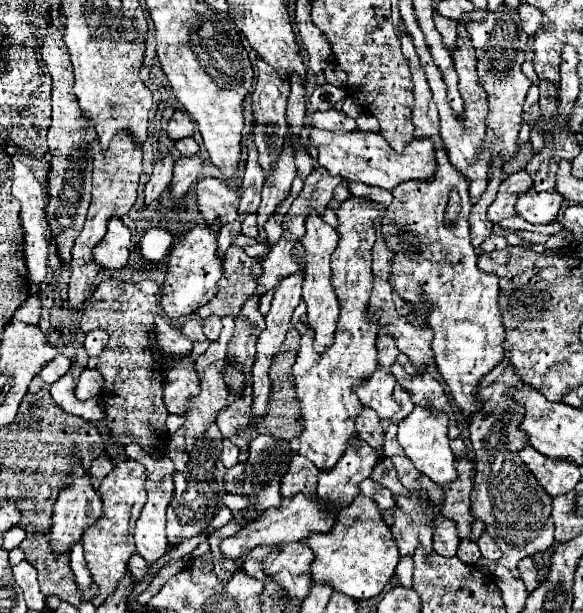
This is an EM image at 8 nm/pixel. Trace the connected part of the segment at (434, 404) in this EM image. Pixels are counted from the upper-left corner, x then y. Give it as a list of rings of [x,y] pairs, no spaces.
[[[392,364],[390,372],[394,374],[394,378],[396,378],[396,382],[400,386],[410,390],[410,396],[412,396],[414,404],[422,404],[422,406],[430,406],[430,408],[436,408],[436,410],[444,410],[448,414],[448,418],[450,418],[448,438],[456,438],[460,434],[460,430],[456,426],[456,420],[454,420],[454,414],[452,414],[452,408],[450,408],[450,402],[448,402],[448,398],[444,394],[444,388],[442,388],[442,384],[438,380],[434,380],[430,374],[410,376],[396,364]]]

